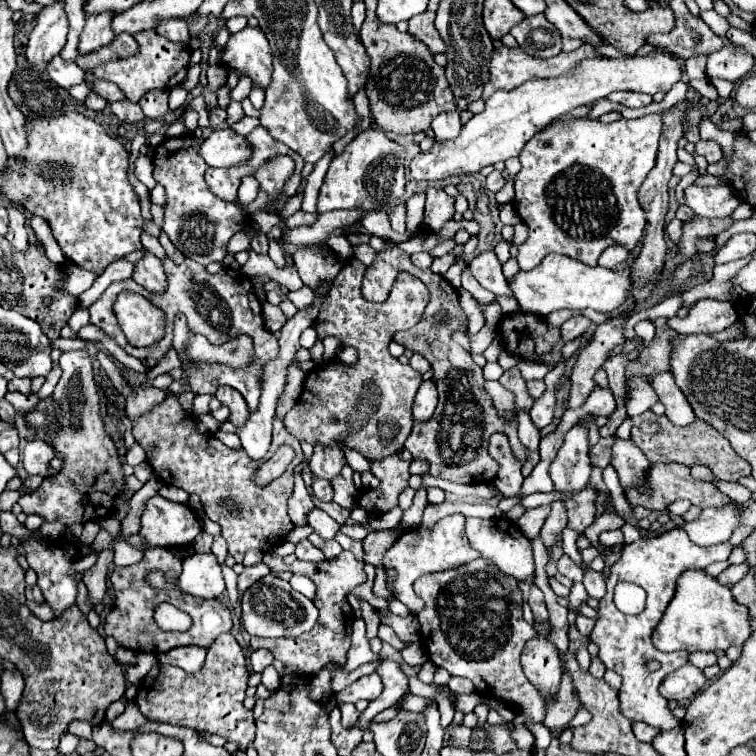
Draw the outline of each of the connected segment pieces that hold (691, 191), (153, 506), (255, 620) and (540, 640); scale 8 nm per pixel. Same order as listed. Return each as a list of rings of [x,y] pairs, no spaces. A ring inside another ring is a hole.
[[[694,184],[686,188],[686,206],[690,206],[696,216],[726,218],[738,208],[738,204],[740,196],[732,192],[730,186],[710,188],[710,194]]]
[[[162,496],[150,498],[142,514],[140,534],[144,536],[148,548],[188,546],[200,530],[202,526],[196,514],[186,504],[170,502]]]
[[[272,574],[252,584],[240,598],[242,604],[242,626],[250,636],[260,638],[294,638],[314,628],[318,620],[318,608],[310,598],[296,592],[288,582],[274,578]]]
[[[538,636],[536,640],[530,640],[524,646],[522,670],[526,678],[536,684],[542,692],[558,692],[562,668],[556,646],[548,640],[548,636]]]

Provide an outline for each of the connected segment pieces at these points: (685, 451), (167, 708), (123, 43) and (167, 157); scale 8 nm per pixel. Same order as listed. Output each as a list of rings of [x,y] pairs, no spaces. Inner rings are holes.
[[[646,410],[638,418],[640,418],[638,424],[636,422],[632,424],[632,442],[636,442],[636,446],[646,454],[646,458],[652,464],[656,464],[656,462],[664,462],[664,464],[678,462],[678,464],[684,464],[684,466],[704,464],[704,466],[708,466],[712,470],[712,474],[716,478],[730,480],[730,482],[736,482],[742,476],[750,476],[748,464],[740,456],[736,456],[736,452],[732,450],[728,440],[724,436],[720,436],[720,432],[716,432],[710,424],[704,424],[702,420],[696,420],[688,428],[676,428],[676,426],[670,424],[670,420],[666,416],[658,416],[656,422],[660,424],[660,432],[654,434],[654,436],[646,436],[646,434],[642,434],[638,430],[638,426],[640,426],[642,420],[648,420],[648,418],[654,420],[654,416],[652,416],[650,410]],[[654,442],[656,442],[656,446],[654,446]]]
[[[220,634],[214,644],[208,648],[204,668],[196,674],[186,674],[176,666],[154,664],[152,670],[142,678],[136,692],[136,704],[148,720],[168,722],[176,726],[188,726],[208,734],[220,734],[226,740],[238,742],[240,750],[254,740],[256,724],[252,712],[244,708],[248,688],[248,668],[236,638]]]
[[[118,34],[106,48],[100,48],[98,52],[92,52],[88,56],[78,54],[76,64],[80,64],[80,68],[88,70],[88,68],[94,68],[96,64],[106,62],[106,60],[128,58],[128,56],[132,56],[132,52],[136,52],[136,48],[138,48],[138,44],[130,34]]]
[[[180,136],[166,138],[154,152],[154,178],[166,188],[166,206],[164,206],[164,224],[162,230],[168,234],[172,244],[186,256],[206,266],[212,262],[222,262],[226,256],[228,240],[242,230],[244,214],[236,208],[236,204],[228,204],[212,192],[208,192],[204,184],[206,164],[200,160],[196,148],[204,138]]]

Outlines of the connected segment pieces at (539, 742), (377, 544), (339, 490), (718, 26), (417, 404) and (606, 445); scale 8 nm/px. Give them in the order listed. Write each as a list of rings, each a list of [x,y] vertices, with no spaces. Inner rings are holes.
[[[526,724],[526,726],[534,734],[534,738],[536,738],[536,748],[546,750],[550,746],[552,738],[550,738],[550,732],[544,728],[544,724]]]
[[[370,532],[364,538],[364,562],[372,564],[372,566],[380,566],[382,558],[386,554],[386,550],[396,542],[398,532]]]
[[[346,464],[342,468],[342,472],[338,476],[334,476],[332,480],[332,486],[336,486],[336,496],[334,496],[334,502],[338,502],[340,506],[344,508],[352,508],[356,504],[356,486],[352,482],[352,474],[354,470]]]
[[[700,10],[700,18],[716,32],[716,34],[726,34],[726,30],[728,30],[728,20],[726,18],[722,18],[722,16],[718,16],[714,10]]]
[[[424,380],[418,394],[416,394],[416,400],[414,400],[414,420],[418,422],[426,422],[432,418],[434,414],[434,408],[436,408],[436,402],[438,402],[438,392],[436,392],[436,386],[432,384],[432,380]]]
[[[616,436],[600,438],[600,442],[590,450],[590,456],[598,456],[598,468],[606,468],[612,462],[612,444]]]

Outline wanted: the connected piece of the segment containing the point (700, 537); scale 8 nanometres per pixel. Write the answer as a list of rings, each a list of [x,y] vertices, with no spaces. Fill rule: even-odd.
[[[728,506],[728,508],[706,508],[694,522],[684,524],[686,534],[698,546],[712,546],[730,540],[732,532],[740,526],[742,508]]]

